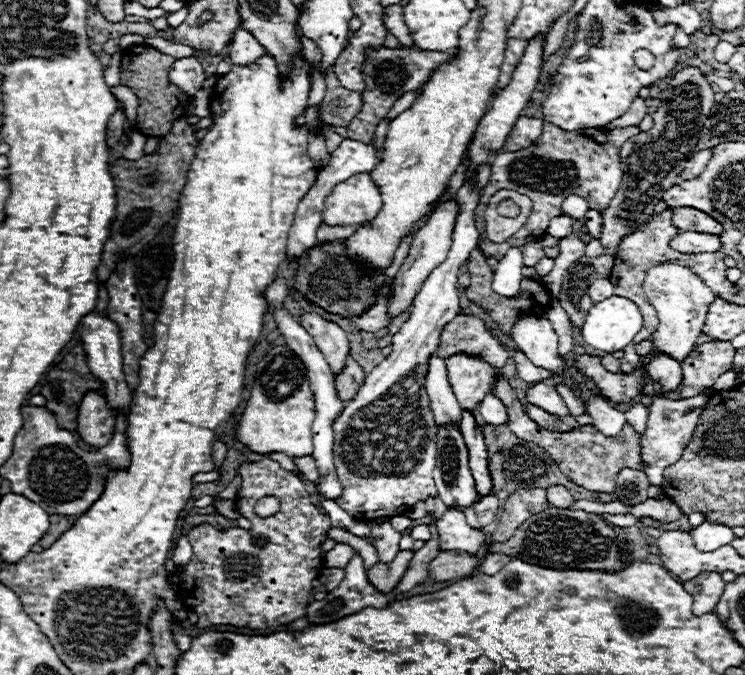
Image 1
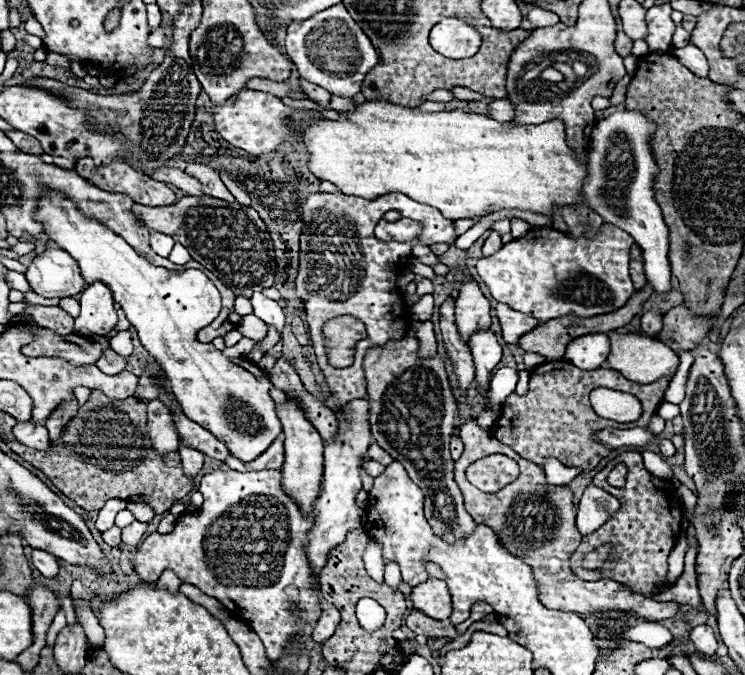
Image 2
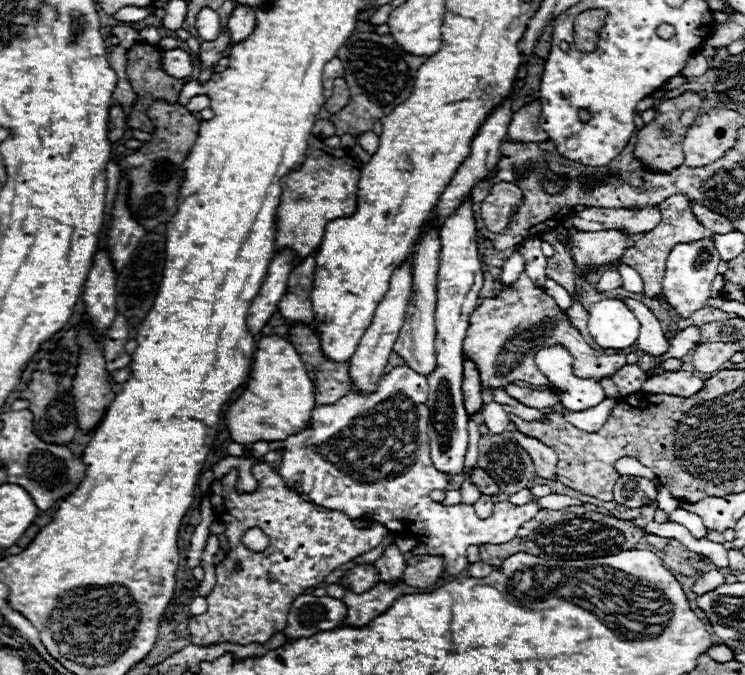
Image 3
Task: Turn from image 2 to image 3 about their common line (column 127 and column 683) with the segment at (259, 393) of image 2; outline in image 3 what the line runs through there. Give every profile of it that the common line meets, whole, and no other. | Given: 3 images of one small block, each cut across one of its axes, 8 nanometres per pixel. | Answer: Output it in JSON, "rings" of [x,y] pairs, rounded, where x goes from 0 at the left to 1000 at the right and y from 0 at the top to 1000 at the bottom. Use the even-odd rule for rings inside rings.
{"rings":[[[953,350],[923,359],[923,361],[907,361],[894,385],[894,403],[891,403],[891,424],[889,436],[897,441],[897,450],[910,459],[913,468],[926,468],[929,462],[945,456],[945,447],[956,439],[953,424],[958,409],[964,406],[961,397],[966,391],[966,376],[958,364],[958,356]]]}

